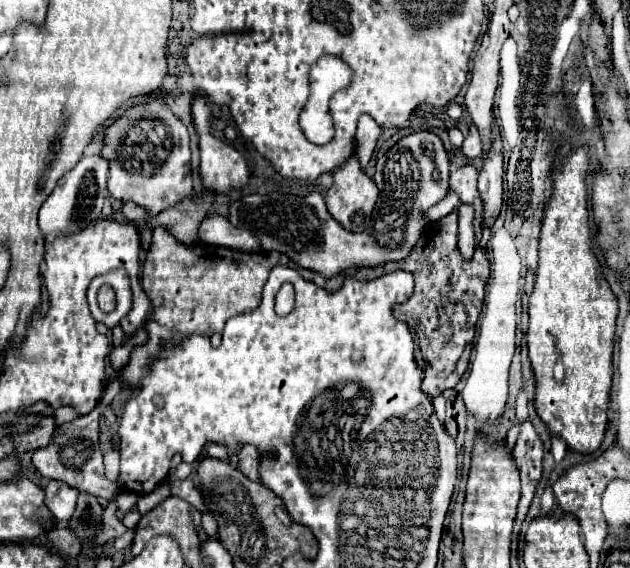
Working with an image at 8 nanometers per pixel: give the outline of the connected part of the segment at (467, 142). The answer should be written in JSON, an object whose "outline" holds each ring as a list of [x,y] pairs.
{"outline":[[[472,123],[470,125],[470,133],[468,137],[464,139],[464,145],[462,145],[462,153],[468,157],[468,159],[474,159],[482,153],[482,139],[480,139],[480,131],[478,127]]]}

